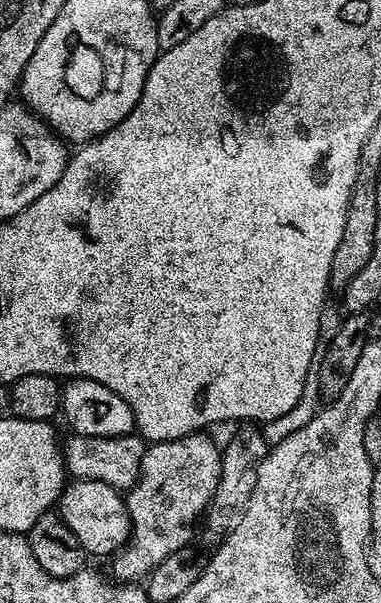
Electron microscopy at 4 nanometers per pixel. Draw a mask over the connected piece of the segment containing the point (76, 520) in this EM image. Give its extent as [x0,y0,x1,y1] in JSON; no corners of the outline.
[59,478,133,556]

